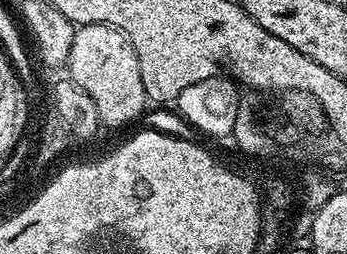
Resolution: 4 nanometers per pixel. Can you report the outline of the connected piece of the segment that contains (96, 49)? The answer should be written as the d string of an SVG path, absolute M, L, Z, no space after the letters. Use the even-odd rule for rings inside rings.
M87 23L73 32L67 64L68 78L88 93L105 127L121 127L133 123L147 108L143 77L139 73L139 57L131 41L119 29L105 23Z

